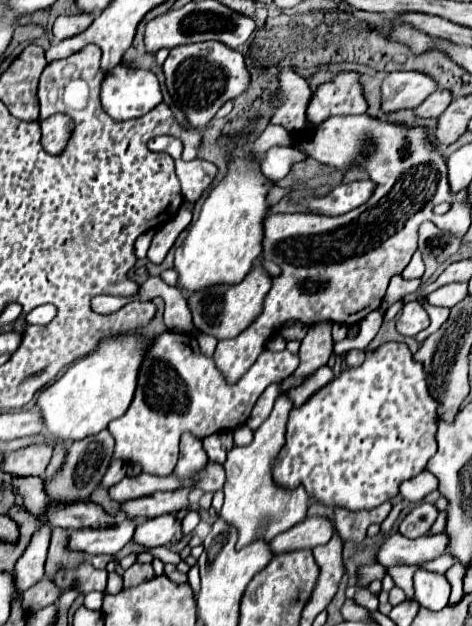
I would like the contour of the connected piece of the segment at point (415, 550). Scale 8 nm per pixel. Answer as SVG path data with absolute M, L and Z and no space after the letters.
M401 533L389 535L383 545L379 547L375 559L383 567L391 565L421 565L445 553L447 549L447 535L423 535L419 539L407 539Z

